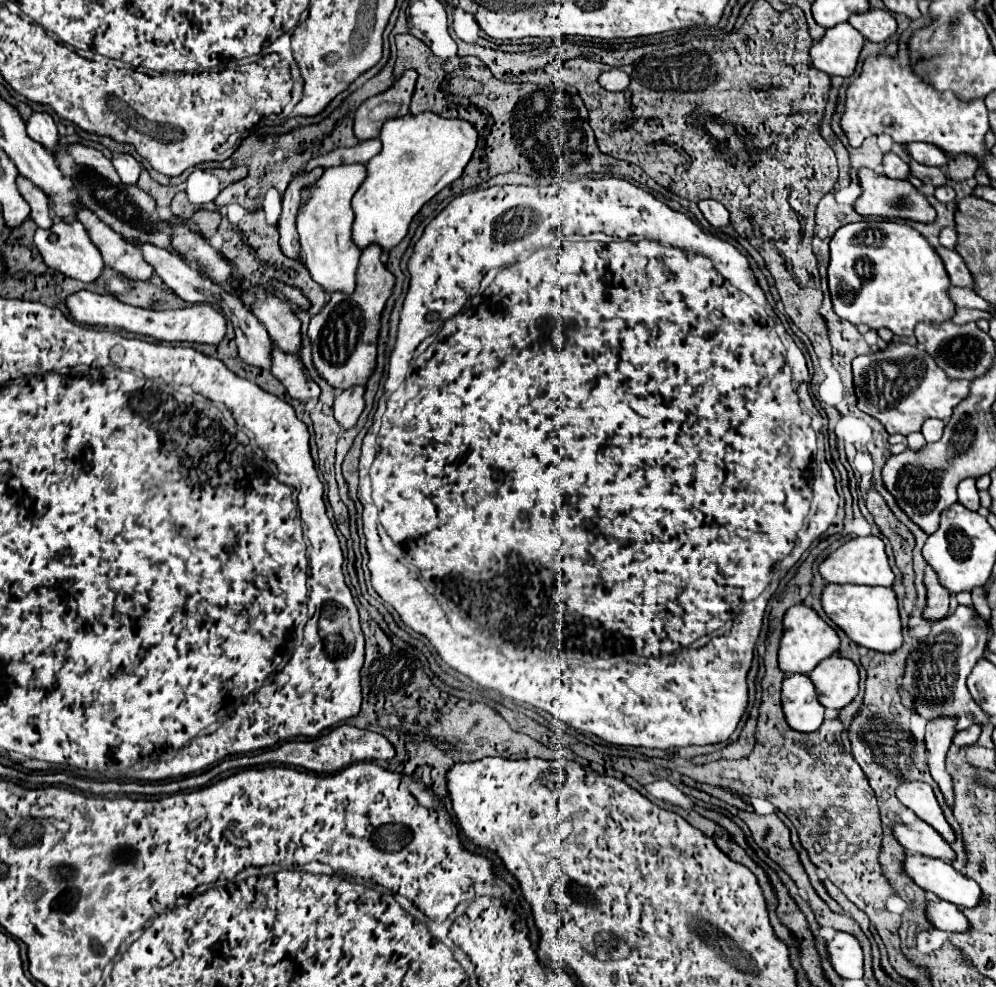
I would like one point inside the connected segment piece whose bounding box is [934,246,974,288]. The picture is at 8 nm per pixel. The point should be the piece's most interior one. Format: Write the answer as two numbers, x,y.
957,272

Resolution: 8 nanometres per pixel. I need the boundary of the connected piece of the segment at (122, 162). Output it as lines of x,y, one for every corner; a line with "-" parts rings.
122,154
122,156
114,156
112,164
116,166
116,172
120,174
122,182
132,186
138,182
140,178
140,172
142,172
142,166
138,164
138,160
134,160
130,154

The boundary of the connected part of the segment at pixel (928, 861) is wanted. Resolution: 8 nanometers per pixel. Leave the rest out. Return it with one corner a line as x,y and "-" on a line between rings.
906,856
906,876
926,892
956,904
958,908
972,908
980,902
980,886
956,872
948,862
928,856

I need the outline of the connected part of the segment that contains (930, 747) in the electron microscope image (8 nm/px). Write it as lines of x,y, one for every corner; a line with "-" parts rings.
932,720
926,724
926,750
928,750
928,768
936,784
940,786
946,804
954,806
954,786
952,776
946,770
946,752
952,744
952,720

